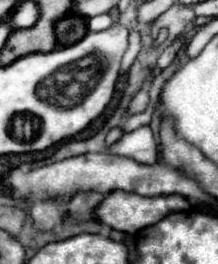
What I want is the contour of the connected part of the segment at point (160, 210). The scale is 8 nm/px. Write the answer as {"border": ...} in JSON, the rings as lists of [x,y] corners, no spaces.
{"border":[[[113,191],[97,207],[97,217],[109,227],[133,235],[149,225],[155,225],[169,213],[187,209],[191,209],[191,201],[183,195],[141,197],[137,193]]]}

